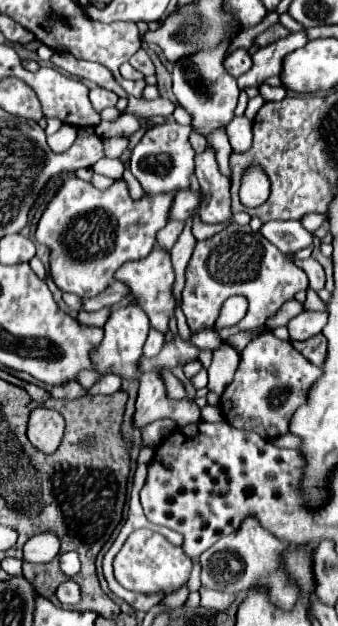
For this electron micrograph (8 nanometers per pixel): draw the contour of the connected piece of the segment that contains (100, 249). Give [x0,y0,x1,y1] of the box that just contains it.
[36,176,174,298]

